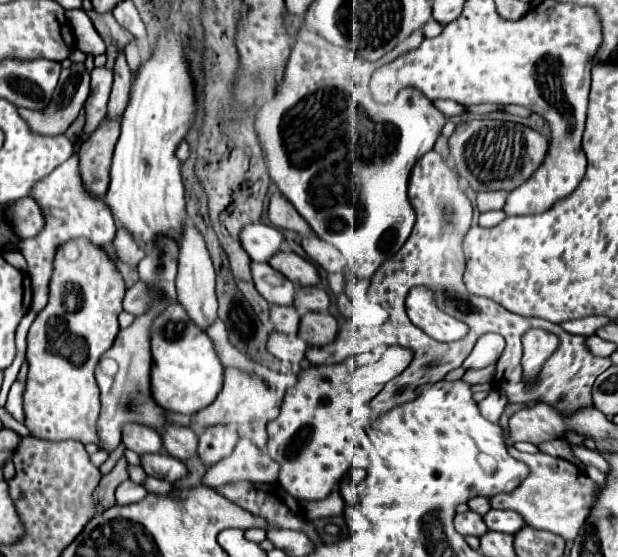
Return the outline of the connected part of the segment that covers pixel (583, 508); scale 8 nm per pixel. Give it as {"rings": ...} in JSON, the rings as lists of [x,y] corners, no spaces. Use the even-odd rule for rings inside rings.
{"rings":[[[509,447],[511,457],[523,461],[529,467],[527,479],[513,489],[511,493],[499,493],[489,499],[493,509],[511,509],[517,511],[527,525],[533,529],[545,529],[555,535],[561,535],[563,539],[575,539],[579,533],[579,527],[587,519],[593,501],[595,501],[595,491],[597,483],[591,481],[575,463],[549,457],[543,453],[521,453],[515,447]]]}

